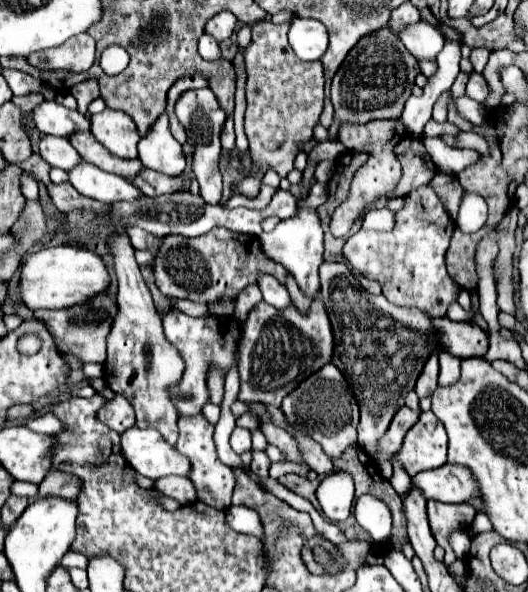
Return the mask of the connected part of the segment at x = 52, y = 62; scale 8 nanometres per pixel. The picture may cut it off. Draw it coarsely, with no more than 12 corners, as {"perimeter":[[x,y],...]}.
{"perimeter":[[82,33],[60,47],[28,55],[48,71],[88,71],[96,41]]}

